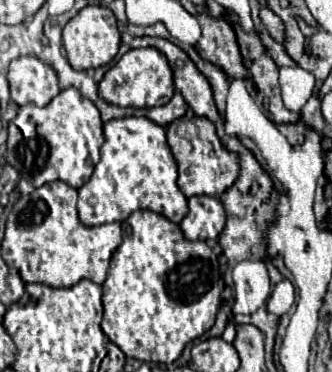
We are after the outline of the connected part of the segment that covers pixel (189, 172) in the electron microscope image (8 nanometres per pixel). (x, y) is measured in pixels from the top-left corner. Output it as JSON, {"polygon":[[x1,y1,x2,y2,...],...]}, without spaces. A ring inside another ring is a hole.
{"polygon":[[180,117,166,127,170,151,178,163,178,187,186,197,212,195,220,197,238,179,238,155,230,153,218,139,214,123,206,117]]}

